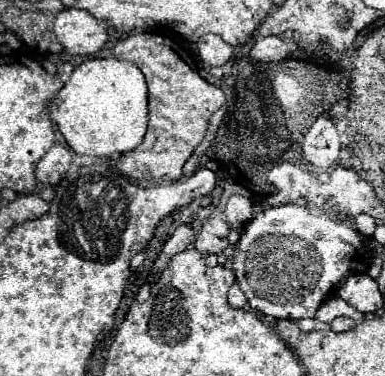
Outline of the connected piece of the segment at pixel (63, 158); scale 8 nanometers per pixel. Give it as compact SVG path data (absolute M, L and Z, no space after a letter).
M53 145L49 149L49 153L37 163L37 179L45 185L55 185L63 179L63 175L67 173L71 165L71 153L61 147L61 145Z

